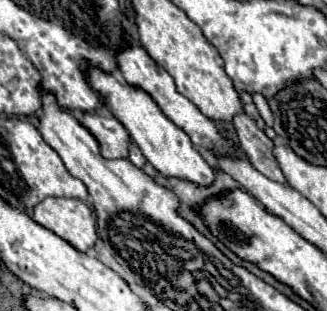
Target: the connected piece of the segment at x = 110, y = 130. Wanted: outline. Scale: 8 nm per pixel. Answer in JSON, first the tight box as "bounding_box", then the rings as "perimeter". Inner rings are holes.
{"bounding_box":[80,104,130,158],"perimeter":[[[104,104],[92,114],[84,114],[80,120],[84,128],[98,140],[100,154],[104,158],[126,158],[130,136],[126,128],[116,120]]]}

